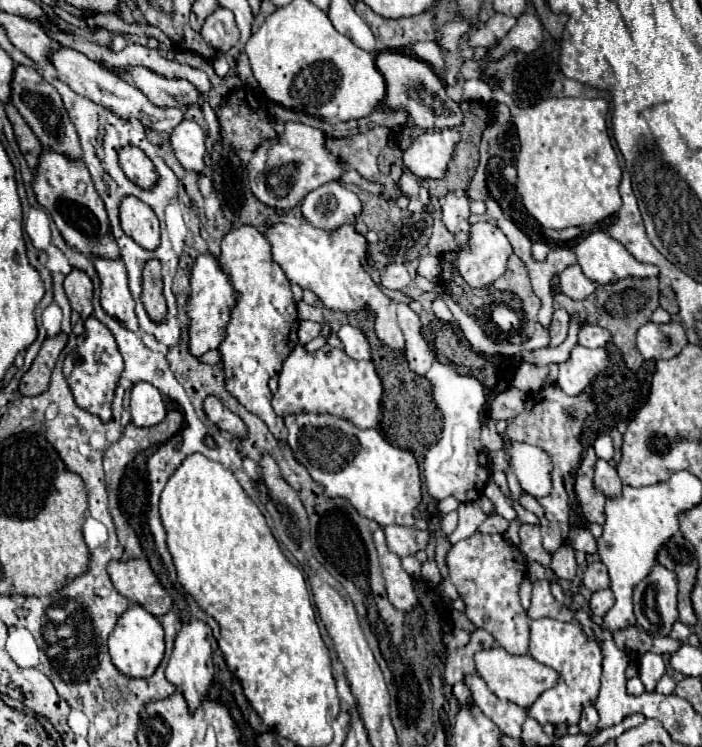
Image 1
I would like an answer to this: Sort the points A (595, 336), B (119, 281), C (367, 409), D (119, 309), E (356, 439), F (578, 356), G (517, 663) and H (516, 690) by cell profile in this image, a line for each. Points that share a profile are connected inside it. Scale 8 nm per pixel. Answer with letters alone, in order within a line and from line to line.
A
B D
C
E
F
G H

